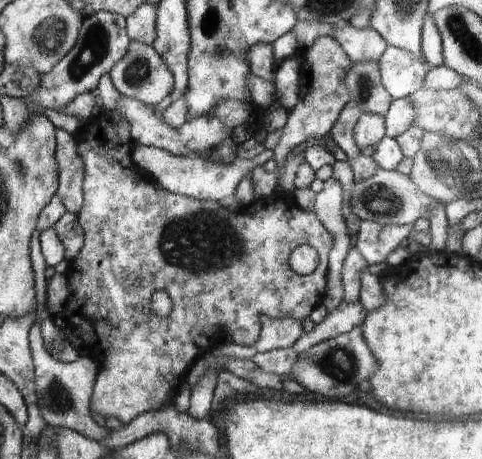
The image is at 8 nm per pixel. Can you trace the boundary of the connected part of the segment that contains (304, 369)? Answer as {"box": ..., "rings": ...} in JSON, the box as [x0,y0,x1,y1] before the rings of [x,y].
{"box":[290,327,379,399],"rings":[[[354,327],[351,331],[319,342],[301,353],[290,373],[293,373],[297,383],[303,385],[305,389],[329,399],[333,397],[337,399],[354,393],[363,380],[369,381],[377,371],[377,367],[379,367],[377,359],[366,341],[363,329]]]}

